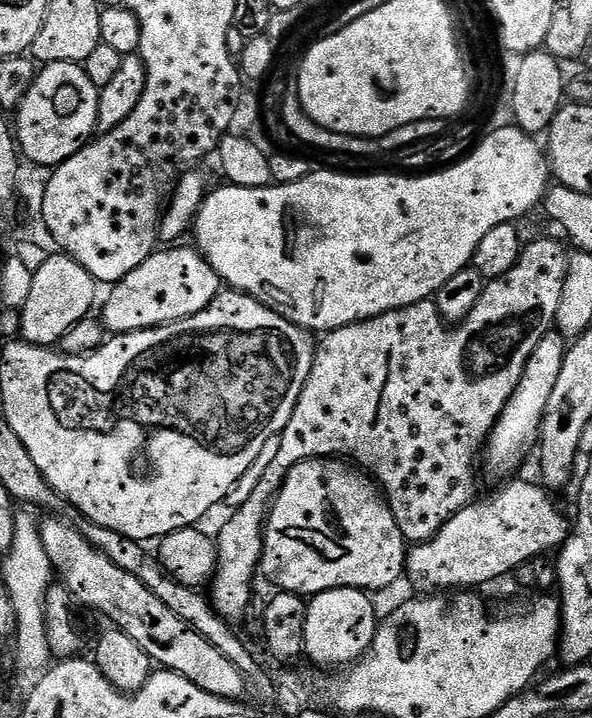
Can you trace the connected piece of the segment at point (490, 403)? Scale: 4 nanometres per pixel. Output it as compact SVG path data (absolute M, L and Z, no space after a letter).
M545 238L527 245L521 251L514 270L510 270L505 276L500 276L496 280L487 281L484 285L482 298L478 298L474 310L470 310L470 314L466 314L466 318L455 326L449 327L440 317L435 299L429 298L417 304L399 308L396 312L387 312L369 320L359 320L357 324L347 324L341 328L335 328L332 332L325 332L319 337L314 362L310 370L310 379L306 382L306 386L302 386L298 406L294 406L294 414L290 414L290 422L286 422L284 431L278 437L280 441L278 455L274 458L274 462L270 462L266 474L262 474L258 486L254 486L250 498L246 498L246 502L242 502L242 506L231 513L232 517L220 528L220 536L215 537L216 548L219 552L219 567L210 581L210 589L212 588L210 599L217 614L229 622L237 622L236 620L242 619L247 614L248 607L252 604L252 579L255 578L256 572L258 576L258 569L264 558L264 523L268 520L268 509L271 508L273 500L279 494L280 487L290 474L290 470L294 470L294 466L298 466L304 460L344 457L359 465L380 485L388 505L392 508L394 518L402 530L405 541L411 542L413 545L434 538L434 534L438 534L438 530L442 530L442 526L446 526L446 522L450 522L450 518L454 518L454 514L458 514L458 510L473 503L475 496L472 495L476 492L476 468L478 472L478 461L481 459L482 449L487 445L488 435L492 433L492 428L498 422L506 402L510 402L518 382L522 382L522 374L526 370L526 362L530 362L530 354L534 354L538 342L542 342L545 334L553 331L558 306L562 302L562 290L568 273L570 252L569 249L564 249L558 241L552 239Z

